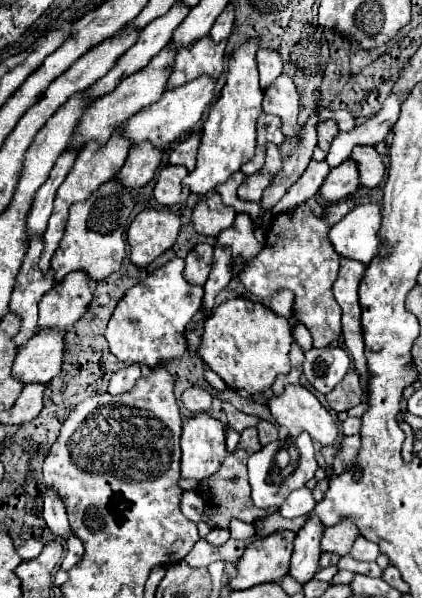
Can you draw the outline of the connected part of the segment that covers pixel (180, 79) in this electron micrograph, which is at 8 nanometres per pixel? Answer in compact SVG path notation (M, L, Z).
M203 36L201 40L195 40L191 46L181 48L177 52L173 74L169 76L167 88L177 88L203 74L219 78L225 66L225 48L225 40L213 42L211 36Z

